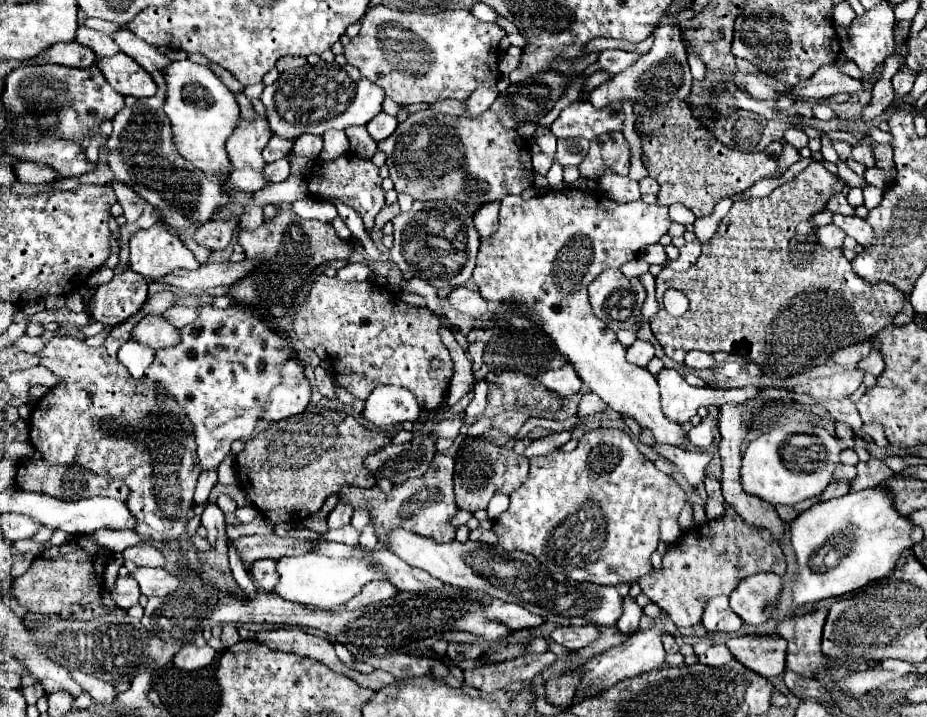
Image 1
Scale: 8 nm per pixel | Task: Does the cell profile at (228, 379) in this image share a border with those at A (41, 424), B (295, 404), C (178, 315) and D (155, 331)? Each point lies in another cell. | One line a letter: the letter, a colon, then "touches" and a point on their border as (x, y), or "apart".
A: touches (183, 413)
B: touches (274, 387)
C: touches (192, 321)
D: touches (174, 345)

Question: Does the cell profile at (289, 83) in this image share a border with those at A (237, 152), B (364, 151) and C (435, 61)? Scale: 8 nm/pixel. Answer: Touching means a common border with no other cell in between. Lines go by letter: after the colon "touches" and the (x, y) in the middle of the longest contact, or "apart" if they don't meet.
A: touches (269, 126)
B: touches (355, 125)
C: touches (367, 78)

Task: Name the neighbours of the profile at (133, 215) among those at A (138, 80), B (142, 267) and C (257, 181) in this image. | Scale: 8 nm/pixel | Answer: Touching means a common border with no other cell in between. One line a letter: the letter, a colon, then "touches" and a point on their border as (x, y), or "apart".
A: apart
B: touches (143, 229)
C: apart

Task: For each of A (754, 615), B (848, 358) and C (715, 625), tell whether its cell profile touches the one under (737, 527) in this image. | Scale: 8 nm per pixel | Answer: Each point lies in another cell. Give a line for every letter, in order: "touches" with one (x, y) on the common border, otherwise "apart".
A: touches (753, 574)
B: apart
C: touches (709, 600)

